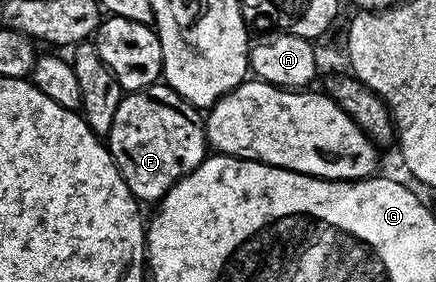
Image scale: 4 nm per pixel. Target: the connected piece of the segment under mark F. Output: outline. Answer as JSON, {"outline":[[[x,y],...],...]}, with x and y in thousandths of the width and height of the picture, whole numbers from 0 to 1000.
{"outline":[[[376,298],[289,330],[264,397],[264,440],[255,440],[245,514],[317,720],[358,723],[413,631],[475,557],[463,394]]]}

